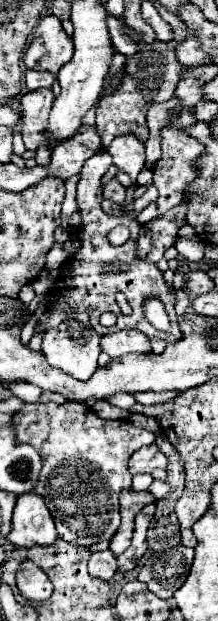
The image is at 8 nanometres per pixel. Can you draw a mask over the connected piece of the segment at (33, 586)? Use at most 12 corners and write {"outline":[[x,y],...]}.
{"outline":[[21,562],[17,588],[23,598],[43,602],[53,586],[33,562]]}

